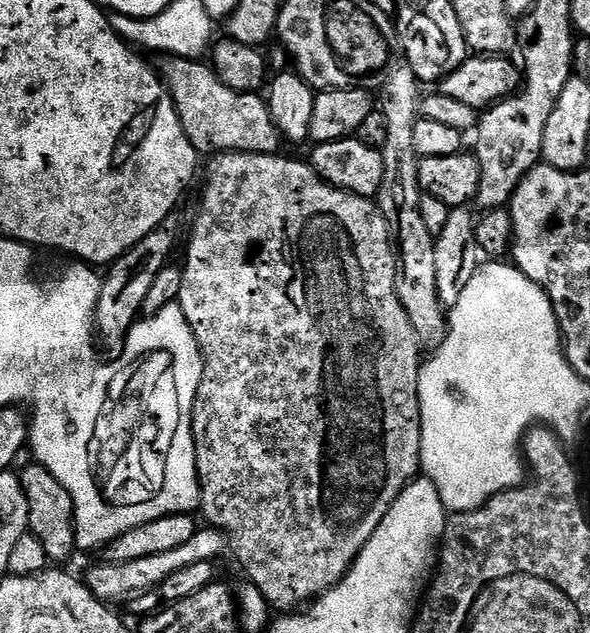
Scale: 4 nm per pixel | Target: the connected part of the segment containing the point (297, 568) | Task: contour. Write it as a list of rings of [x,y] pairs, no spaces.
[[[228,151],[212,160],[215,162],[207,173],[203,202],[195,217],[195,230],[187,245],[187,261],[182,262],[181,295],[177,304],[191,324],[203,353],[201,387],[191,405],[191,433],[195,436],[195,469],[199,472],[197,488],[199,501],[203,504],[203,517],[207,520],[204,522],[227,534],[230,552],[235,552],[240,567],[247,572],[246,580],[258,587],[268,606],[275,608],[276,605],[279,611],[295,611],[332,589],[351,570],[357,555],[365,543],[369,543],[381,519],[385,519],[389,507],[420,472],[421,346],[397,295],[397,249],[388,218],[379,212],[374,200],[346,193],[344,189],[334,189],[315,174],[306,160],[290,161],[283,156]]]

